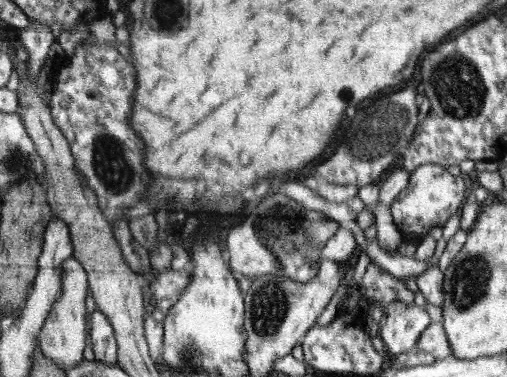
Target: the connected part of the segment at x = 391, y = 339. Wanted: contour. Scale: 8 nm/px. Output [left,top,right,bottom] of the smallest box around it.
[379,300,430,356]

